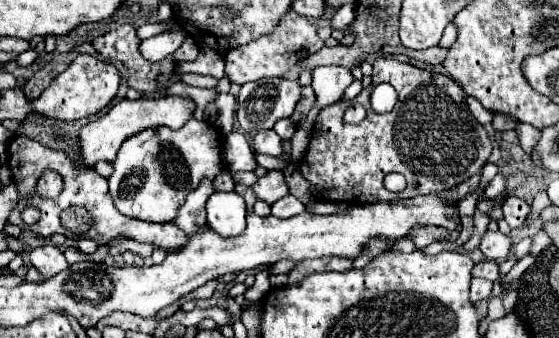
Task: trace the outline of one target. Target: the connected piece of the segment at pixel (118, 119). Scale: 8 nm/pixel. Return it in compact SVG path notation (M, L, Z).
M163 94L161 98L141 98L141 100L121 100L117 102L105 116L85 124L81 128L81 156L87 166L95 166L99 160L109 160L113 162L121 144L129 138L135 136L147 128L157 128L157 126L167 126L173 130L183 128L187 120L193 118L195 112L195 102L185 98L185 96L173 96L173 94Z

